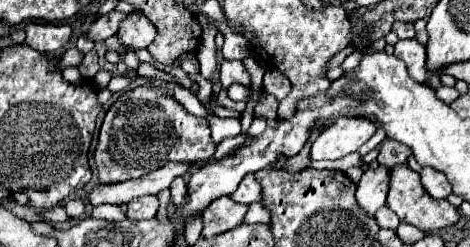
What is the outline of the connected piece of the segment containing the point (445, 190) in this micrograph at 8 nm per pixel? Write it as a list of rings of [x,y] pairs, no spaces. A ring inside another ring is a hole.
[[[422,168],[420,180],[422,180],[422,186],[426,188],[426,192],[428,192],[432,198],[448,198],[448,196],[452,194],[450,182],[448,182],[438,170]]]

